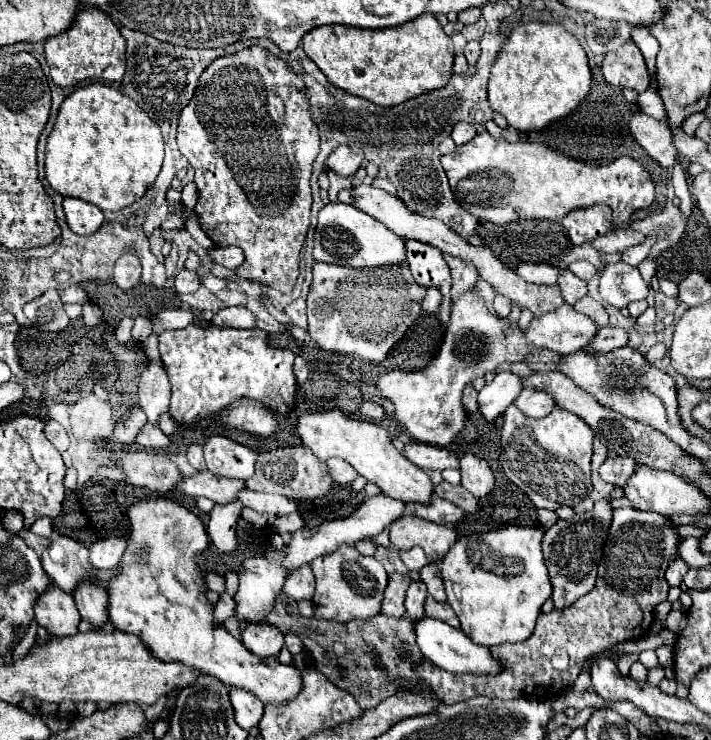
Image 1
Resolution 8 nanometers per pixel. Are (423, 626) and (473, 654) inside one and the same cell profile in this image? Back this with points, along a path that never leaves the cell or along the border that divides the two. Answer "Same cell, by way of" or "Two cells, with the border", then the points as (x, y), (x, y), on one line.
Same cell, by way of (450, 640)

